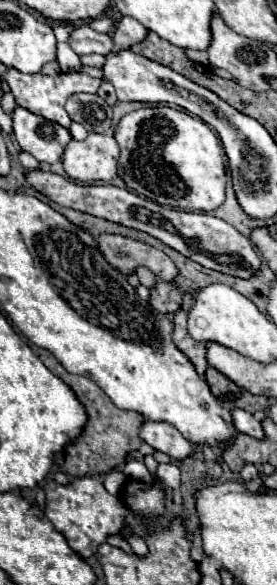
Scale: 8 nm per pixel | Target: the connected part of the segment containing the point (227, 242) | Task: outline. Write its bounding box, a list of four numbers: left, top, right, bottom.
[26,170,260,278]

